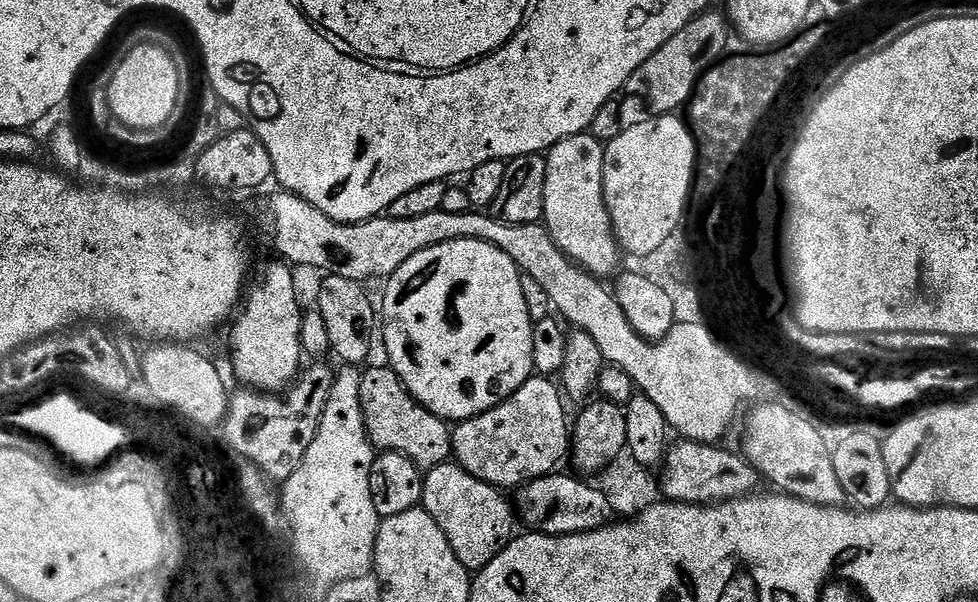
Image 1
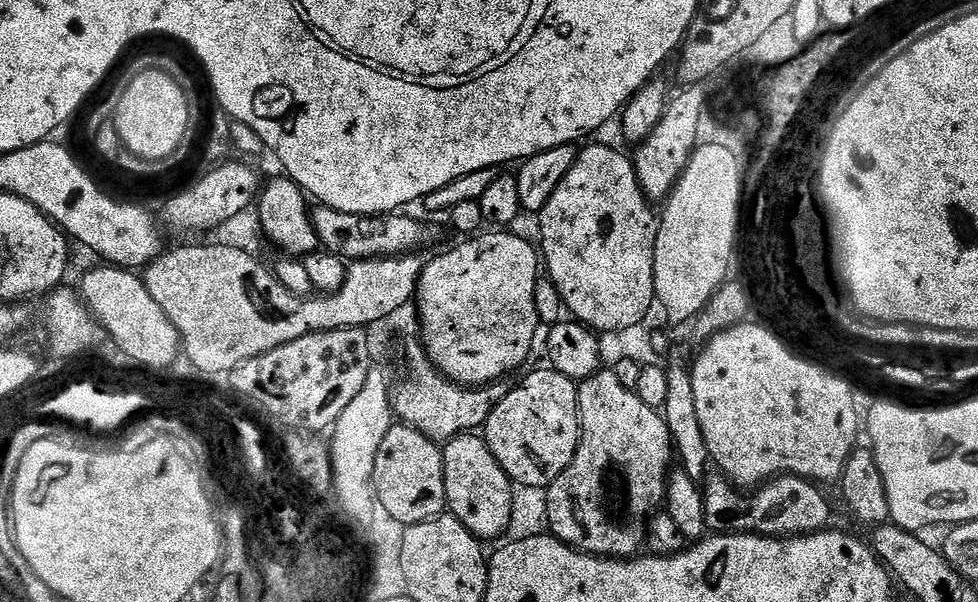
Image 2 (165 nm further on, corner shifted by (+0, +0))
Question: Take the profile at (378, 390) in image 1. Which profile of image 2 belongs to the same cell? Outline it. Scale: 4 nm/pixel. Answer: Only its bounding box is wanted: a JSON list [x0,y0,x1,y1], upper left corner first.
[392,351,509,442]

